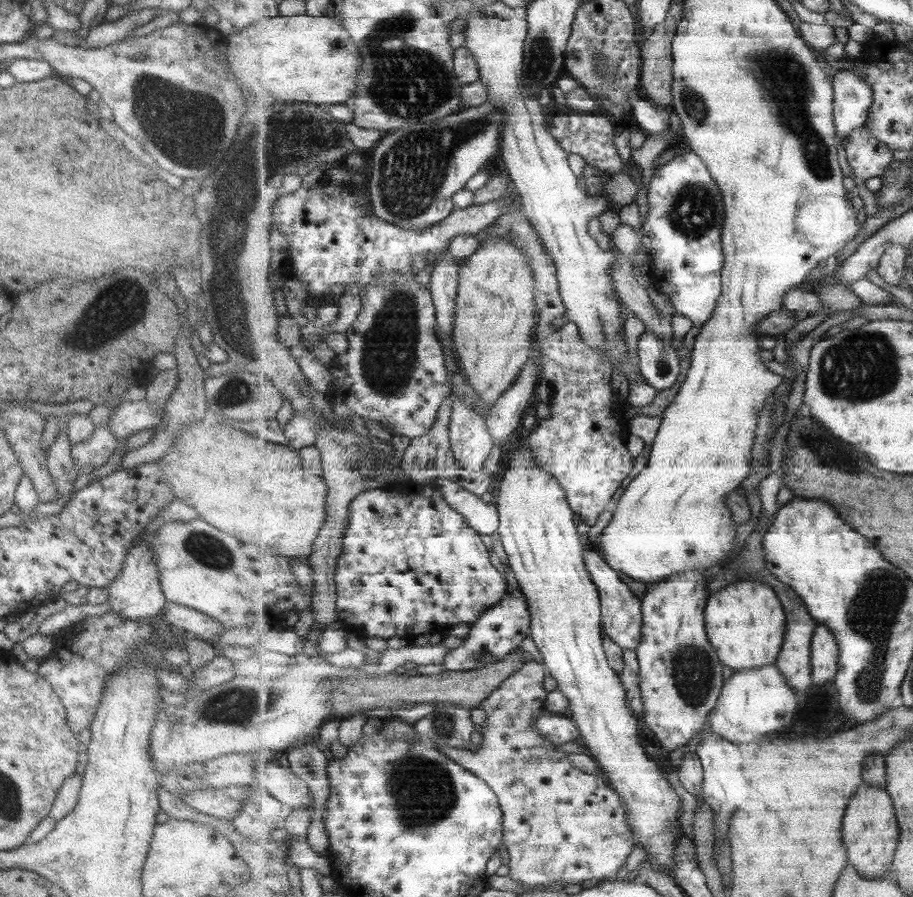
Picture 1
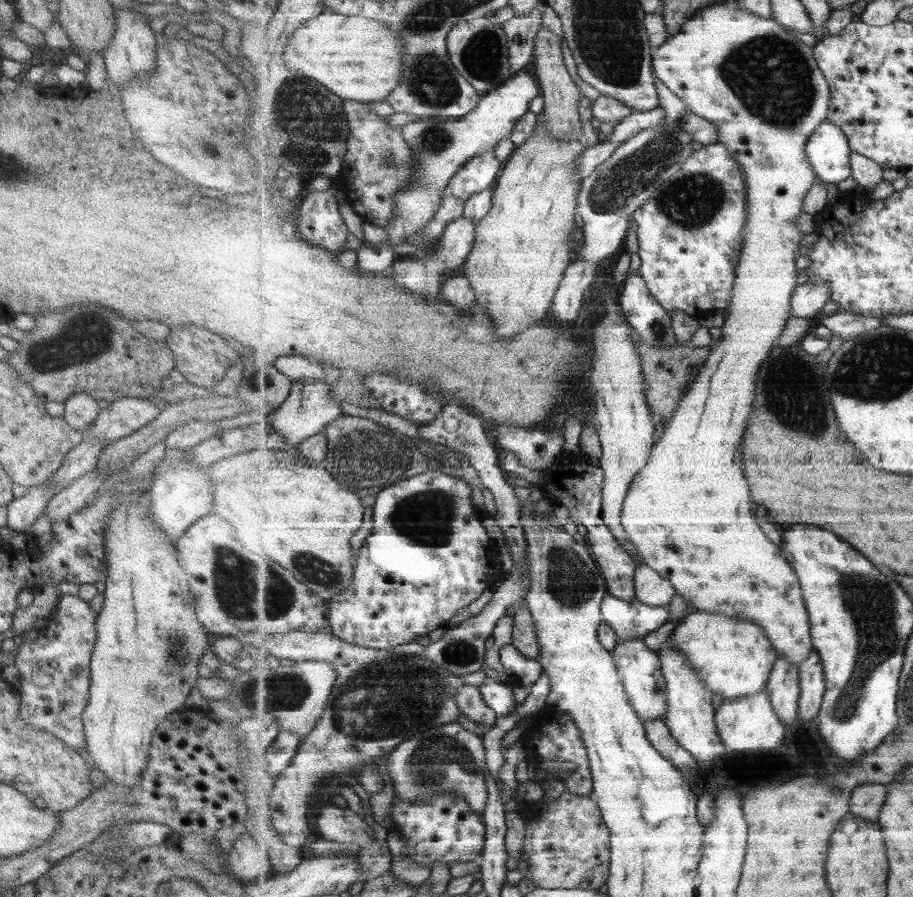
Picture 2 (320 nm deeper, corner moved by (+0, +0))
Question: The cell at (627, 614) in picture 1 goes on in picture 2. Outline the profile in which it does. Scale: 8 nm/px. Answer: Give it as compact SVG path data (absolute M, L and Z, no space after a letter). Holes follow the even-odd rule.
M634 638L617 646L612 655L623 678L626 695L639 718L644 723L657 719L665 721L669 710L667 680L663 676L664 670L659 652L648 648L643 638Z

